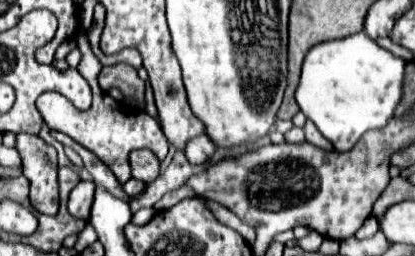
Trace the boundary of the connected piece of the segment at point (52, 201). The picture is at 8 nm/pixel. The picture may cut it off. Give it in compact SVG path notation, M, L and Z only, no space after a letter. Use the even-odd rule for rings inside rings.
M18 135L16 149L22 157L24 177L30 181L30 203L44 215L58 211L58 157L56 149L36 135Z

